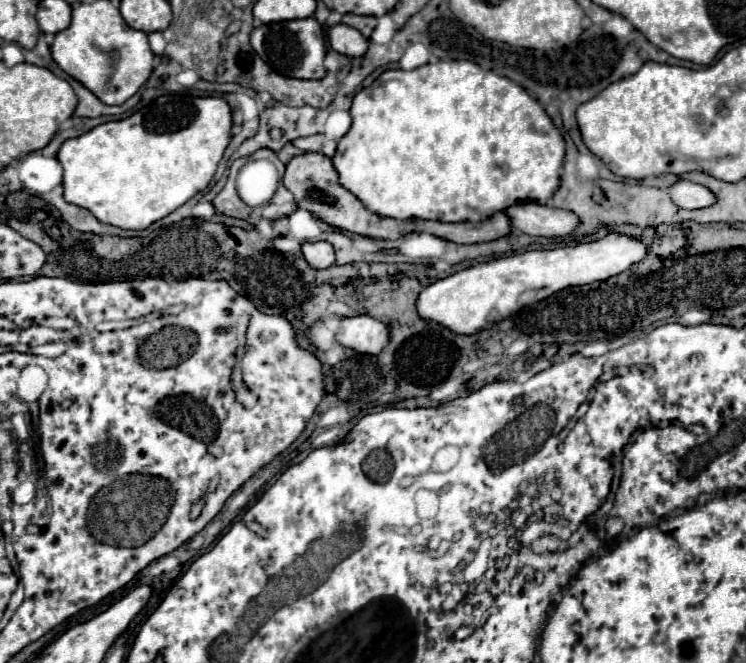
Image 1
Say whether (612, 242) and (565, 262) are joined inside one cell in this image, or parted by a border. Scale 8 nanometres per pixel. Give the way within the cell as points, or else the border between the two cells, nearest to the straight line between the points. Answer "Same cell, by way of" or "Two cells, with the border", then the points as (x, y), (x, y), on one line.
Same cell, by way of (590, 259)

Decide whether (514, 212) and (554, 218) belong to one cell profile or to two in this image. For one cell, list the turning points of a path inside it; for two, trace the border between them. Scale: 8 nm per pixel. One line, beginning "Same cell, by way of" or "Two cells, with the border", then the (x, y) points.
Same cell, by way of (534, 219)

